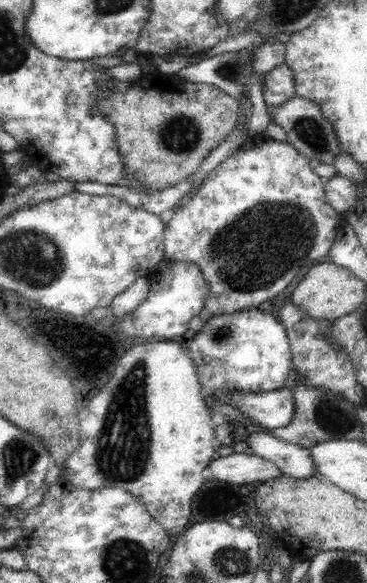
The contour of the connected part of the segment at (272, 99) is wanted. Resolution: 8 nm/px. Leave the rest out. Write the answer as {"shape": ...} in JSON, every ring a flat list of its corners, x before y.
{"shape":[[287,62,280,63,261,77,263,96,268,109,275,109,294,99,293,70]]}

